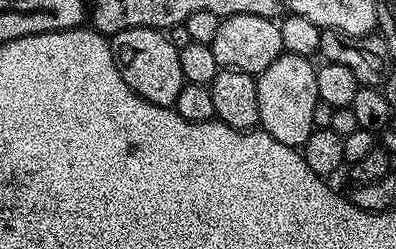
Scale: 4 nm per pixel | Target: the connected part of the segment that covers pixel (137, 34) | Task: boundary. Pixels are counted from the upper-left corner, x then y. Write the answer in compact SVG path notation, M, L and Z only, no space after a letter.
M137 26L124 28L124 32L116 32L109 43L114 68L120 72L122 84L138 93L143 102L173 107L184 85L184 79L180 70L179 51L171 44L169 37L163 31Z

